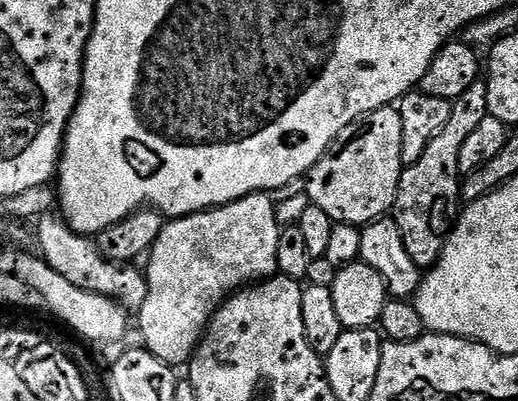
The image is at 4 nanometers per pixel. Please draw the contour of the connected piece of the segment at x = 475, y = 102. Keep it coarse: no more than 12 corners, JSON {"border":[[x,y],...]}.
{"border":[[487,81],[400,177],[410,260],[435,266],[462,213],[462,144],[490,116]]}

